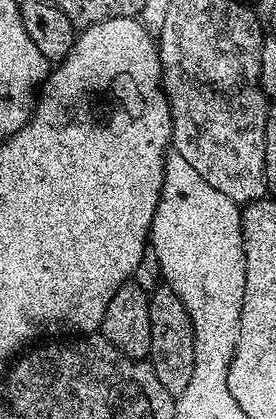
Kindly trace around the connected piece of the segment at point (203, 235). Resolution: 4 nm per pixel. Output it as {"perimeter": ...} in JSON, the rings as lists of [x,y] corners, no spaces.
{"perimeter":[[[175,151],[164,161],[164,181],[152,219],[150,252],[160,263],[163,283],[178,294],[192,324],[240,326],[248,267],[244,261],[238,205],[226,198],[222,190],[214,190],[214,186]]]}

